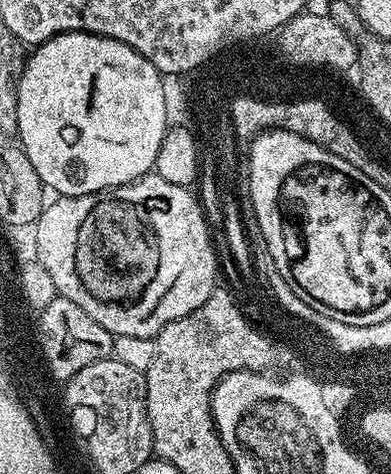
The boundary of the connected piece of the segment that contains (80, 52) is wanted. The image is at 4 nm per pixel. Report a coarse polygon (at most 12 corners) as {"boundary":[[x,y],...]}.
{"boundary":[[93,33],[31,50],[18,144],[53,194],[156,168],[156,69]]}

